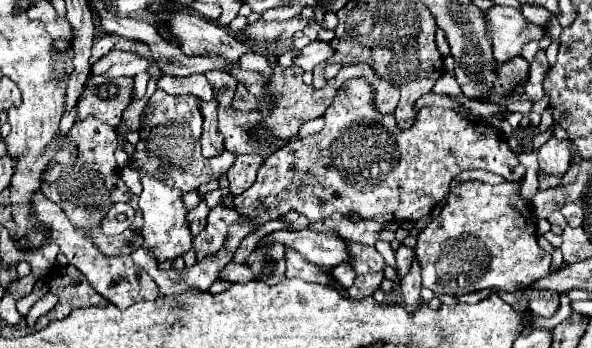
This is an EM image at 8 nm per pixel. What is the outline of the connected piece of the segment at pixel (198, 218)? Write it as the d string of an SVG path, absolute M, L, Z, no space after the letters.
M199 202L199 206L185 216L187 226L189 226L189 232L191 232L193 236L197 236L197 234L205 228L205 224L207 224L207 214L209 214L209 206L207 206L205 202Z

